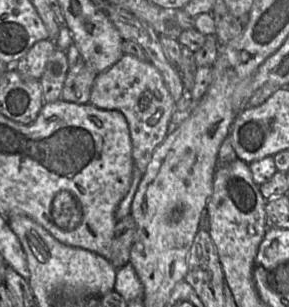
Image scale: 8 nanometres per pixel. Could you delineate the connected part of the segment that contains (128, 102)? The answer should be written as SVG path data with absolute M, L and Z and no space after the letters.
M123 56L94 80L89 104L102 110L121 112L129 127L134 165L144 173L155 149L170 131L170 120L175 107L162 75L149 61Z

